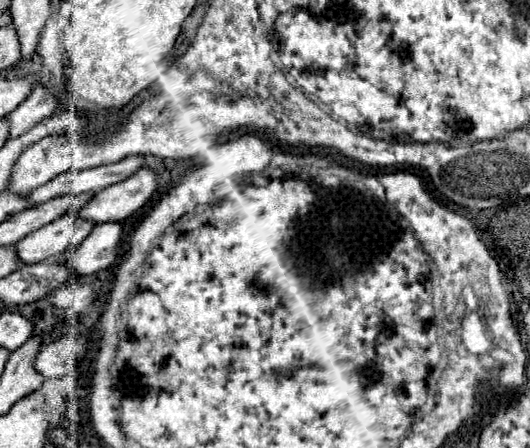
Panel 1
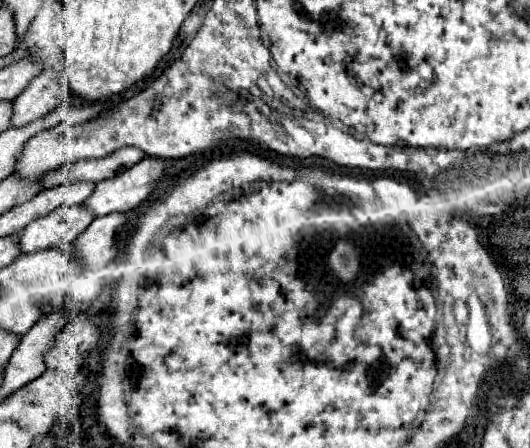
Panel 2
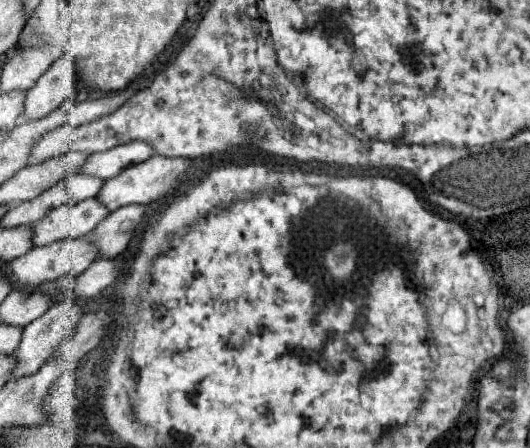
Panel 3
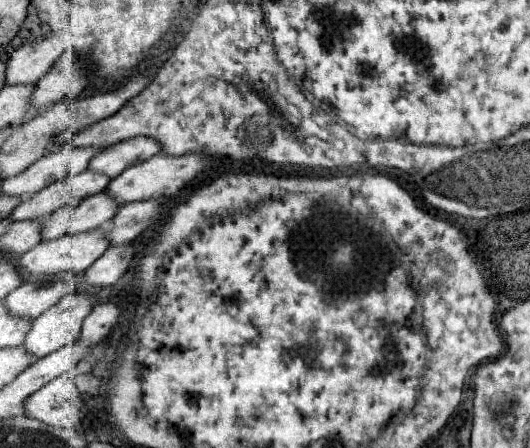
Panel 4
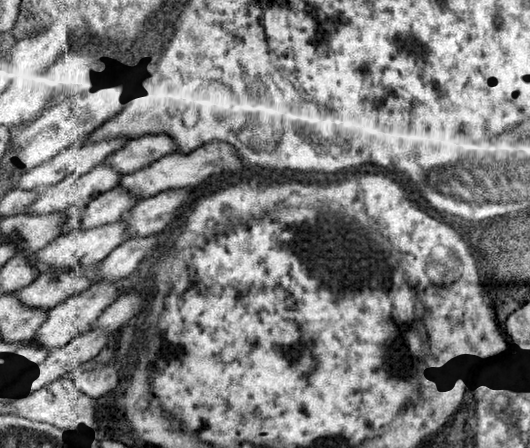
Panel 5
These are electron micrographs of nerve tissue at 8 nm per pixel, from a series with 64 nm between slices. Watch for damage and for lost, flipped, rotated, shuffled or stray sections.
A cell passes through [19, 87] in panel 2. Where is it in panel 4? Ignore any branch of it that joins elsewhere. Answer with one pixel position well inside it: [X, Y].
[31, 61]

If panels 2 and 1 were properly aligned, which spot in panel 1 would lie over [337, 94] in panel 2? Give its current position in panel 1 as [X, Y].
[339, 88]

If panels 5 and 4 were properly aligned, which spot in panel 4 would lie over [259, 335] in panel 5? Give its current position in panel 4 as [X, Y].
[253, 334]

